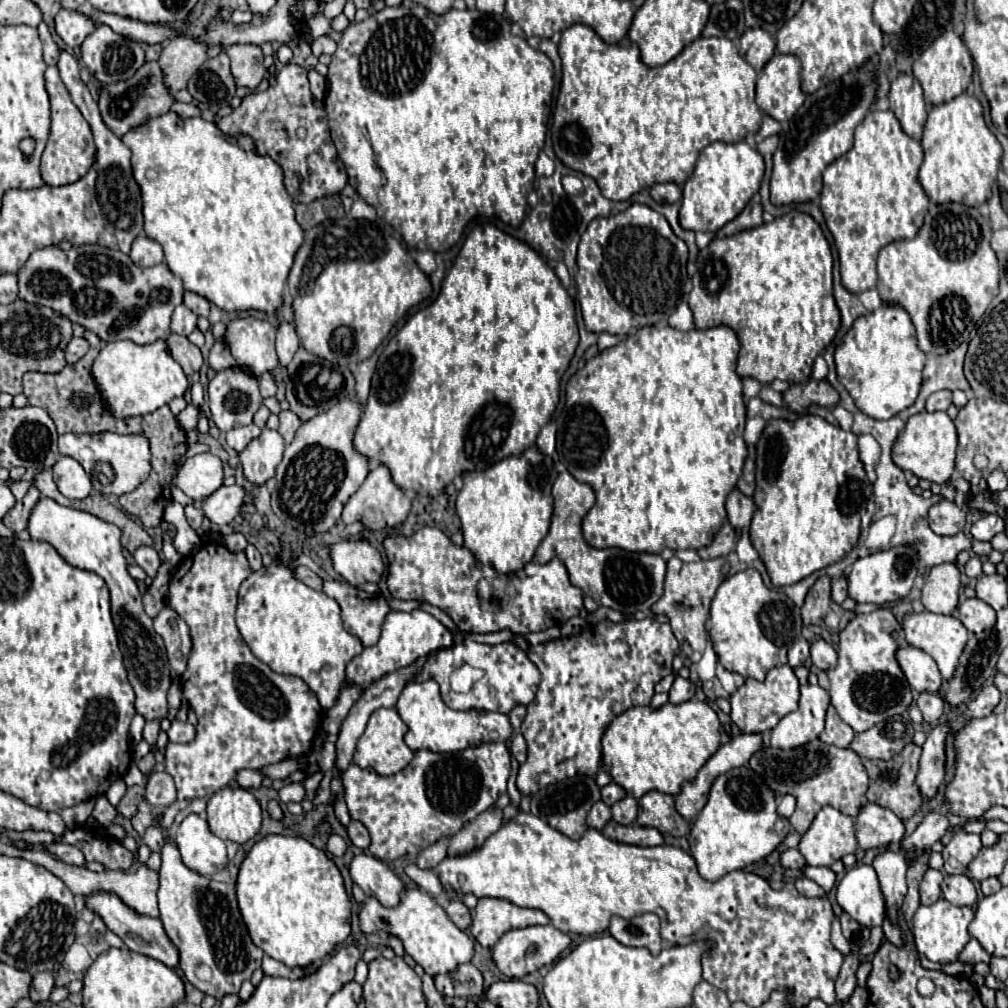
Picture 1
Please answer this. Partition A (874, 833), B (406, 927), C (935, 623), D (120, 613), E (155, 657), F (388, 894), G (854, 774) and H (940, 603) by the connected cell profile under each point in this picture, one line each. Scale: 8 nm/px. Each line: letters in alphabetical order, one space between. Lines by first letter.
A
B
C
D E
F
G
H

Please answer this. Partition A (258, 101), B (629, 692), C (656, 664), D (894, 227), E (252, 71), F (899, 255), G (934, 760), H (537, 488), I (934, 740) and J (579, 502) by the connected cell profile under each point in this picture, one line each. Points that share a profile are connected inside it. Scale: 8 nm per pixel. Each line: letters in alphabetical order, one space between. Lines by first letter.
A
B C
D
E
F
G I
H
J

